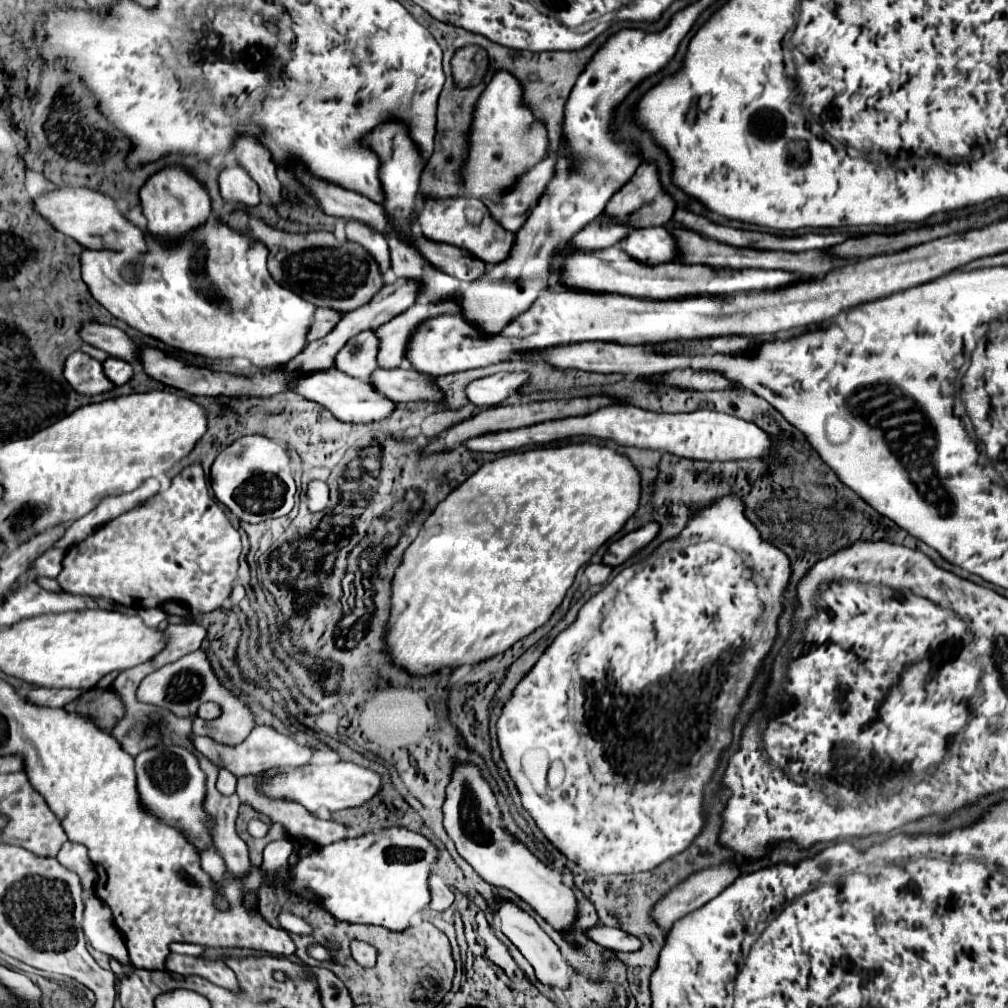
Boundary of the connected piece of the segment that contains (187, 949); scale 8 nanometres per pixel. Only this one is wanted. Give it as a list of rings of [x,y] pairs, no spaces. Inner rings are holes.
[[[172,942],[170,944],[170,952],[176,952],[176,954],[188,954],[188,956],[200,956],[204,948],[196,946],[196,944],[178,944],[178,942]]]

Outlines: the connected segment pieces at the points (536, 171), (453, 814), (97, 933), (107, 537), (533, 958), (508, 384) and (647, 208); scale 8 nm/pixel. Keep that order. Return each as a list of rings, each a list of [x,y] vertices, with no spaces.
[[[552,154],[552,162],[544,160],[530,168],[526,176],[516,184],[516,190],[504,198],[504,206],[492,206],[492,202],[484,202],[504,228],[518,232],[524,226],[532,210],[538,206],[538,200],[546,192],[550,178],[556,174],[556,162],[558,154]]]
[[[464,764],[454,772],[452,784],[446,790],[444,802],[444,828],[454,840],[458,854],[490,884],[508,888],[524,902],[528,902],[536,914],[548,920],[556,930],[566,930],[574,922],[576,898],[568,886],[564,886],[562,876],[548,870],[534,854],[526,850],[524,844],[516,844],[514,838],[500,824],[500,810],[496,798],[482,778],[480,770],[472,764]]]
[[[90,896],[90,898],[84,900],[82,928],[84,928],[86,938],[92,942],[92,946],[96,950],[110,954],[110,956],[114,956],[116,960],[120,960],[124,964],[130,964],[126,944],[118,936],[112,912],[100,898]]]
[[[194,462],[172,478],[168,490],[160,490],[72,546],[62,560],[62,572],[56,580],[64,592],[74,596],[108,598],[130,608],[158,608],[164,602],[178,600],[194,614],[202,614],[222,608],[224,600],[230,596],[238,572],[240,550],[240,534],[232,528],[218,502],[208,494],[202,464]]]
[[[496,896],[496,908],[494,908],[494,912],[496,912],[496,920],[500,924],[500,930],[522,952],[522,956],[534,966],[538,980],[542,984],[550,986],[550,988],[568,988],[568,984],[570,984],[570,968],[568,968],[566,960],[562,958],[558,946],[538,926],[538,922],[528,912],[524,912],[522,908],[518,908],[514,902],[510,902],[506,898],[500,898],[500,896]]]
[[[498,372],[480,380],[474,380],[468,388],[468,400],[476,406],[496,406],[508,396],[518,392],[530,382],[528,372]]]
[[[654,160],[642,162],[636,170],[636,174],[610,198],[606,206],[606,214],[614,216],[620,222],[632,222],[636,228],[648,228],[648,226],[664,226],[672,220],[676,210],[676,200],[664,192],[660,182],[660,170]]]

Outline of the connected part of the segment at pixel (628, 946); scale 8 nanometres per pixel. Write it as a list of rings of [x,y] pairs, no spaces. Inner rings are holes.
[[[592,926],[584,934],[588,940],[592,940],[592,942],[596,942],[608,950],[614,950],[614,952],[632,952],[632,950],[640,948],[640,940],[636,940],[634,936],[630,936],[618,928]]]

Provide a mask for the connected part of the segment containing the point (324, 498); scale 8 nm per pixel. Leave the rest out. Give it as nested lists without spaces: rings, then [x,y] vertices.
[[[314,480],[308,484],[308,490],[306,490],[306,498],[308,498],[308,508],[310,512],[322,512],[328,508],[328,486],[326,482],[320,482],[320,480]]]

